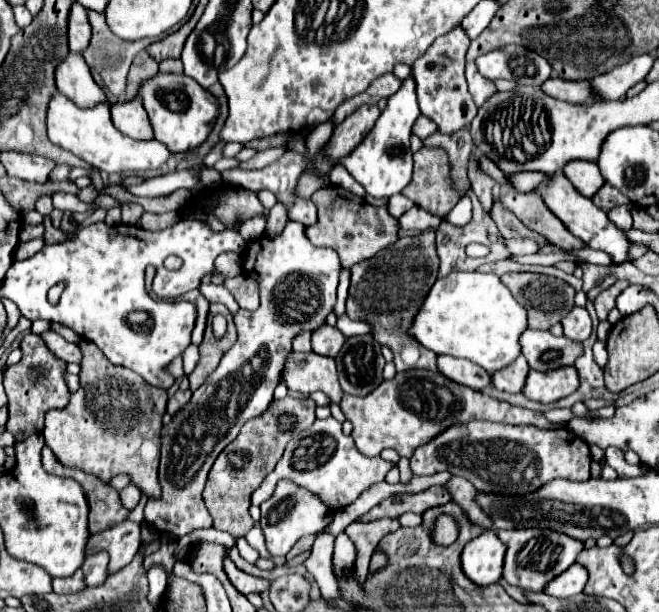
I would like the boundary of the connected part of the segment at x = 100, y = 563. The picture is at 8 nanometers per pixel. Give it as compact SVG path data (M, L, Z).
M93 553L85 559L81 569L85 573L85 581L89 587L101 585L107 579L107 563L109 563L107 553Z

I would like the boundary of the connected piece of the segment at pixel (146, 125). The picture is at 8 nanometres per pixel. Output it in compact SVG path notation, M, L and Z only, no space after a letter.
M139 99L127 103L113 103L111 119L115 127L131 139L153 139L153 127Z

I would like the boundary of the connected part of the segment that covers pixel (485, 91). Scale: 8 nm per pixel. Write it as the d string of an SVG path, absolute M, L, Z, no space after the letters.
M467 63L465 77L467 77L467 83L469 83L469 93L473 95L477 107L483 105L483 101L487 101L487 97L491 97L491 93L497 91L497 87L495 87L493 81L481 77L481 73L475 67L475 63Z

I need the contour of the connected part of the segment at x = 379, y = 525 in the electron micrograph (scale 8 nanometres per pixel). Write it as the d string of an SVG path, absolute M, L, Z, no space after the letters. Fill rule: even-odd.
M377 519L373 523L351 523L345 533L349 539L355 543L357 549L357 561L355 561L355 573L359 577L359 583L365 581L367 571L369 571L369 557L375 551L377 543L381 537L387 533L397 531L401 525L397 519Z

